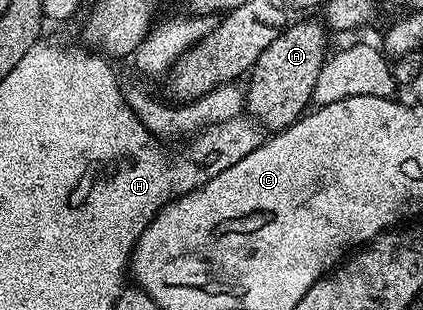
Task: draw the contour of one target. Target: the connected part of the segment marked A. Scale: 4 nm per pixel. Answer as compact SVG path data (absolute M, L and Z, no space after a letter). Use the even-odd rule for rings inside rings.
M321 20L319 22L298 21L295 25L289 25L287 24L279 32L276 39L272 39L272 43L268 43L268 47L264 47L264 51L260 51L260 59L256 59L256 63L248 74L250 86L245 86L244 89L245 112L266 131L286 129L293 121L297 121L307 112L306 104L311 104L312 98L315 96L317 75L321 71L323 61L328 56L328 50L326 50L328 29Z

